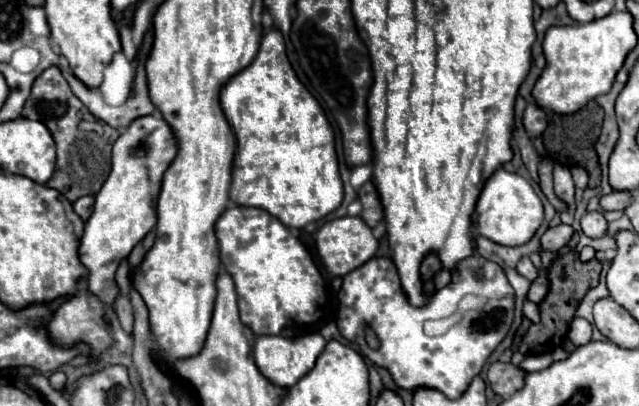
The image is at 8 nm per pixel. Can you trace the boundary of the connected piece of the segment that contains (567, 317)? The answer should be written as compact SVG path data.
M567 252L561 258L557 258L551 268L549 268L549 294L545 300L539 304L541 312L541 322L533 324L527 334L523 336L523 342L519 346L519 352L529 356L529 354L549 354L555 348L563 344L569 332L569 324L575 316L575 310L583 296L599 282L599 272L601 272L601 262L599 260L589 260L589 262L579 262L575 252Z

